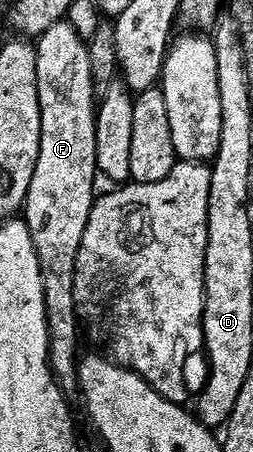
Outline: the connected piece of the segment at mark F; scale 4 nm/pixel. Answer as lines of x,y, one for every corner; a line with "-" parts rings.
67,19
51,23
47,31
43,31
36,38
35,48
35,79
39,91
39,111
41,112
41,134
39,135
39,159
35,159
35,171
31,171
31,187
27,187
25,204
23,206
23,220
27,231
31,231
31,243
35,247
35,259
39,259
39,275
43,275
43,303
48,307
66,305
72,307
75,303
75,255
79,255
79,239
83,239
83,227
87,227
89,212
95,200
93,180
98,180
97,160
95,159
95,98
91,83
91,63
89,62
89,46
79,35
75,35
75,27

